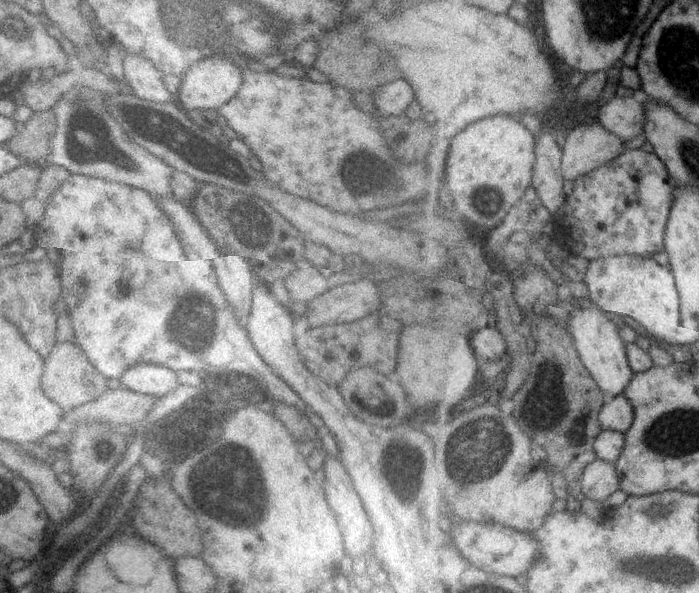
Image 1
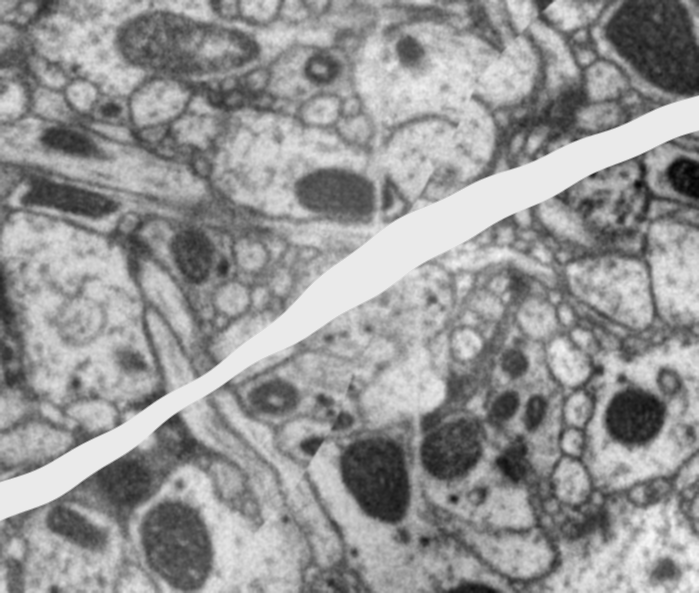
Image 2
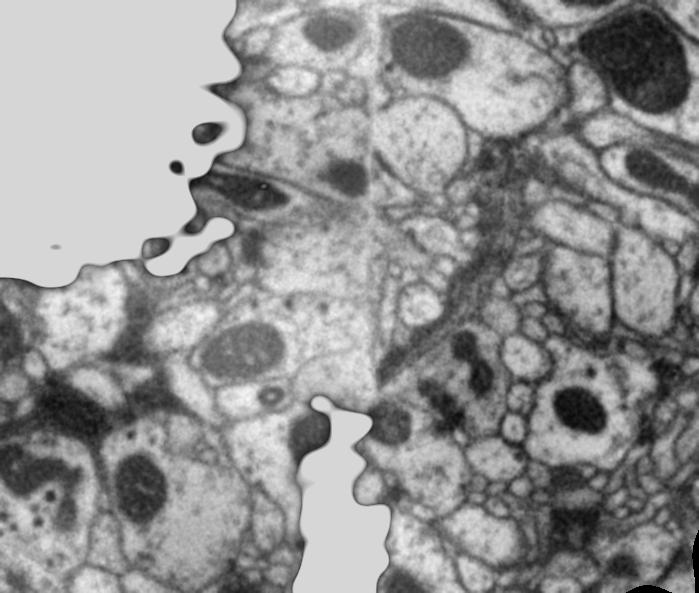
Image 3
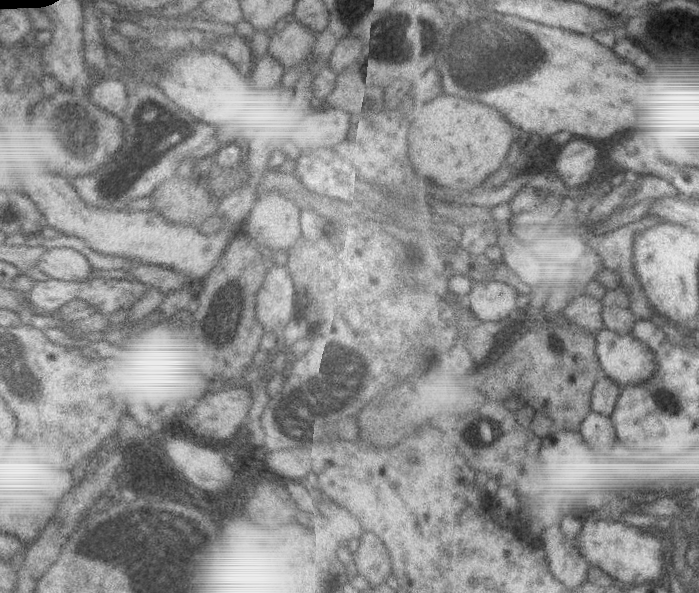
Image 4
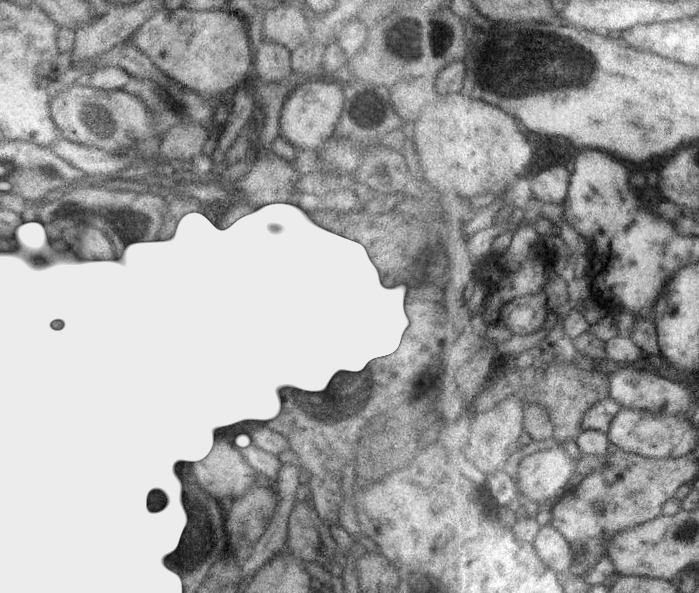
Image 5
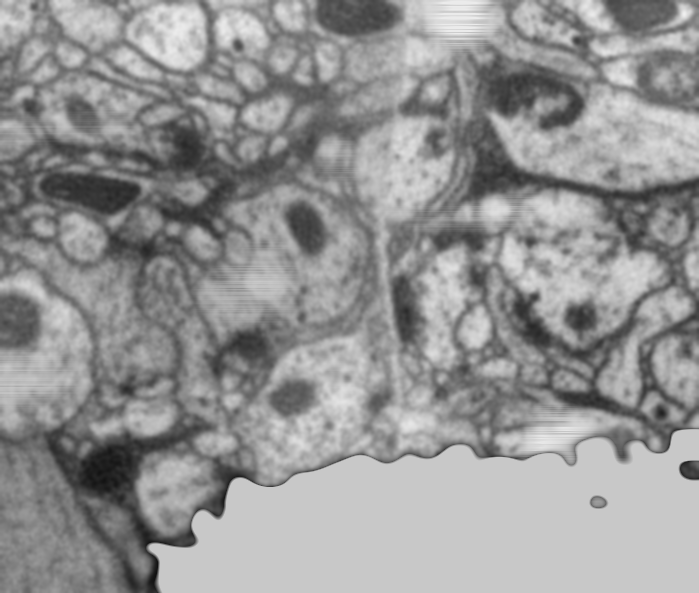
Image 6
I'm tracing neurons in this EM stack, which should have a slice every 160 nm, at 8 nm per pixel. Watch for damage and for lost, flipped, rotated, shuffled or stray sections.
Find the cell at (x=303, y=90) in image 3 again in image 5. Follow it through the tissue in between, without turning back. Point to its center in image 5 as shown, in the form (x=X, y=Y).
(x=311, y=112)

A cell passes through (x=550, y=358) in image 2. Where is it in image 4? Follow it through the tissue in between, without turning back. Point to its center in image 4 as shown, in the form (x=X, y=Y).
(x=627, y=362)

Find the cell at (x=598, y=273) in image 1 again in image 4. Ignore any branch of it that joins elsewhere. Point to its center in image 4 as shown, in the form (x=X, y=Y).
(x=669, y=258)

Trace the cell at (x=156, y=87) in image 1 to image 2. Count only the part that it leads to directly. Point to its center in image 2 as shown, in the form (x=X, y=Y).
(x=81, y=97)

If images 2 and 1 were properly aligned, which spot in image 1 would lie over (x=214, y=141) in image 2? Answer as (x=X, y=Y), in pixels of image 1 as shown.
(x=272, y=123)

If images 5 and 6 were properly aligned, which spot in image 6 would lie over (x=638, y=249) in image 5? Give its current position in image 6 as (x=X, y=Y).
(x=582, y=274)

